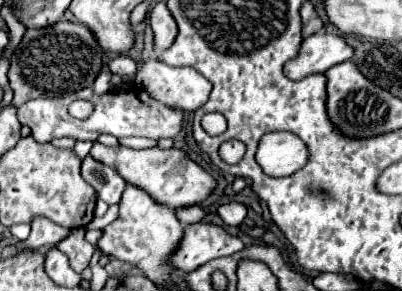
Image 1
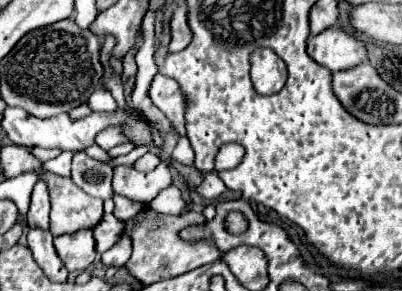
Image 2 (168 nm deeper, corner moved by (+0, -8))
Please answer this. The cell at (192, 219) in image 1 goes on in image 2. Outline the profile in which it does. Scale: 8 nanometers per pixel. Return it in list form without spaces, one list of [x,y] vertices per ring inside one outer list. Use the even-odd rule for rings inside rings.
[[[167,186],[163,188],[149,204],[149,208],[155,208],[157,212],[167,212],[167,214],[175,214],[181,212],[185,208],[185,200],[181,198],[181,192],[177,186]]]

